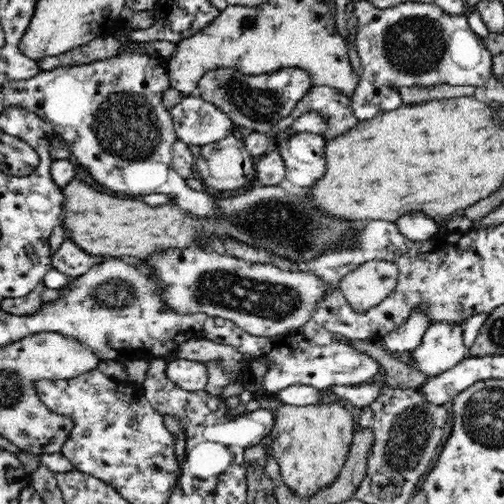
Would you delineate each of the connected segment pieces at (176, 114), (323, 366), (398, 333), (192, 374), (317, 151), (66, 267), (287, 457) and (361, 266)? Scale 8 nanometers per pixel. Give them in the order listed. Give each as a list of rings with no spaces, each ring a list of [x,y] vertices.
[[[194,94],[185,96],[169,111],[177,140],[187,145],[203,147],[218,142],[236,126],[223,110]]]
[[[207,316],[203,336],[216,344],[232,346],[242,355],[252,356],[252,360],[264,361],[267,373],[261,380],[261,389],[268,395],[278,394],[293,385],[306,384],[319,390],[327,390],[332,386],[366,385],[374,382],[374,376],[380,374],[379,363],[374,358],[336,341],[333,334],[314,322],[314,319],[281,336],[256,337],[239,328],[231,320]]]
[[[414,307],[405,323],[398,329],[394,329],[380,342],[390,353],[412,353],[421,343],[430,327],[430,319],[426,309]]]
[[[185,359],[168,361],[165,368],[167,377],[179,388],[187,392],[206,390],[208,382],[207,370],[204,362],[196,362]]]
[[[296,132],[276,142],[276,148],[286,163],[285,178],[300,188],[308,188],[312,187],[312,184],[316,184],[316,180],[320,180],[326,170],[326,142],[327,139],[322,135],[308,132]]]
[[[65,237],[57,252],[51,258],[51,265],[71,278],[82,276],[90,268],[108,260],[111,256],[94,256],[82,250],[72,239]]]
[[[322,402],[308,406],[278,406],[274,410],[274,427],[270,436],[271,456],[280,467],[279,482],[305,500],[320,488],[330,486],[348,459],[355,421],[356,418],[342,404]]]
[[[359,261],[353,271],[344,273],[339,287],[348,304],[362,314],[380,304],[395,289],[398,275],[398,265],[392,261]]]

